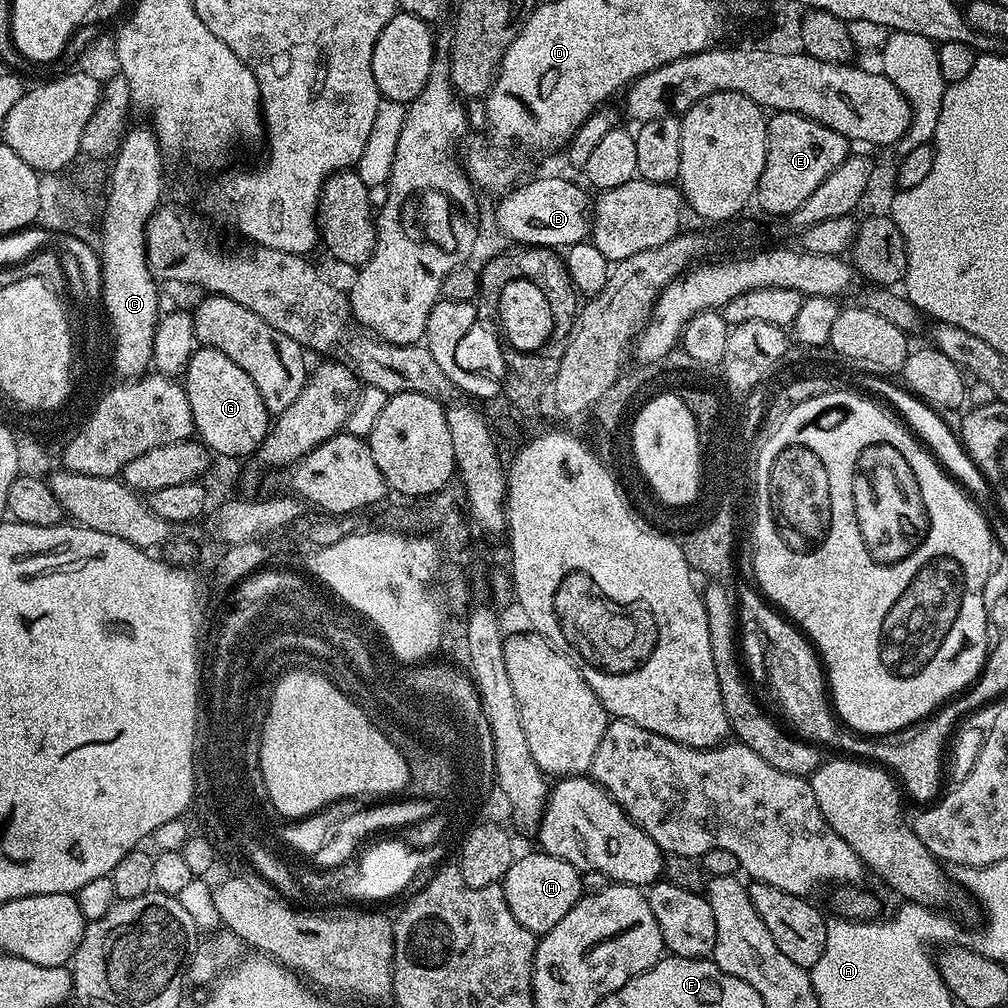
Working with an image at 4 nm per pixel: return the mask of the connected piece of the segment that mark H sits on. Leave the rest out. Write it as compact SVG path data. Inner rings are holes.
M535 850L529 856L517 855L512 861L510 870L506 870L502 881L506 906L510 906L510 914L526 926L526 930L543 934L554 930L572 907L580 901L580 869L574 867L549 852Z

